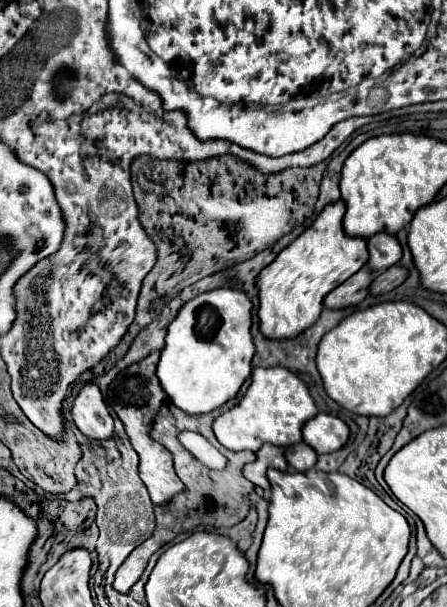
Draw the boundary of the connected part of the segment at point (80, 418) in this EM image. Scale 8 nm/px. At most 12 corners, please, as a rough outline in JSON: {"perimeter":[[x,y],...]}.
{"perimeter":[[96,384],[74,400],[72,416],[88,438],[110,438],[112,416]]}

